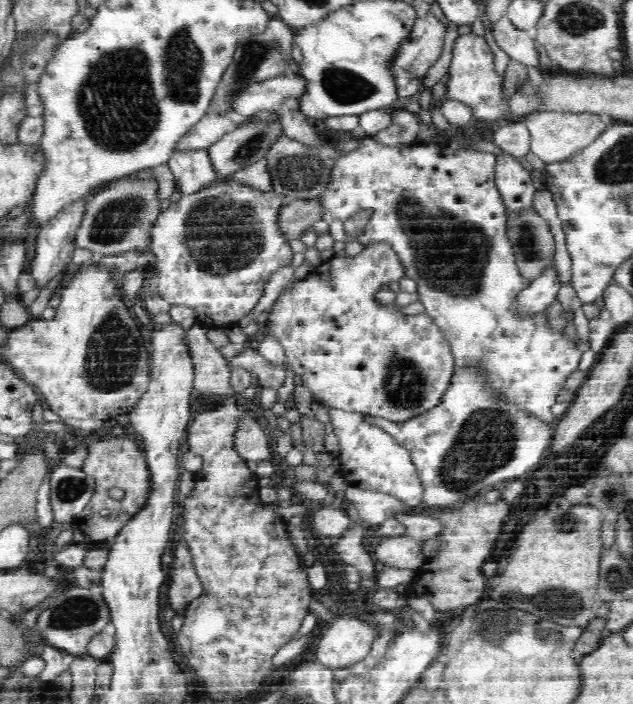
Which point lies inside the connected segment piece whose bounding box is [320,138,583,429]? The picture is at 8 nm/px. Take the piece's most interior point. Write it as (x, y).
(439, 209)

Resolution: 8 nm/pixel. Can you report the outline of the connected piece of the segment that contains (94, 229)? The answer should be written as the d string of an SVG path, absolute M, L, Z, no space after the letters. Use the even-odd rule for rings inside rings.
M128 174L111 180L90 200L78 232L77 247L89 249L95 257L147 253L152 249L152 230L161 213L160 184L156 178Z

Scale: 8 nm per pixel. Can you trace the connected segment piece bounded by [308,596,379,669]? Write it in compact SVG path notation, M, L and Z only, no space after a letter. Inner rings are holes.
M314 596L312 598L308 609L317 617L328 621L328 630L323 634L320 644L318 644L318 650L316 650L320 664L330 669L348 668L350 665L358 663L362 658L365 658L370 653L374 640L378 638L379 633L376 630L376 626L372 622L361 620L359 614L355 618L342 616L341 613L334 614L334 612L330 612L328 608L324 607L322 601L314 599Z

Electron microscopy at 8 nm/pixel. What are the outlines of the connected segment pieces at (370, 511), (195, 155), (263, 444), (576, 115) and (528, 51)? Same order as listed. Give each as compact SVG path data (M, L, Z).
M346 486L341 495L354 504L362 520L368 520L376 525L384 524L388 520L394 520L398 514L416 509L394 494L377 490L362 490L358 487Z
M209 147L175 149L167 160L182 195L192 194L208 186L219 175L210 157Z
M246 416L240 430L234 434L233 448L248 462L271 462L274 458L268 431L262 428L251 418Z
M542 111L530 113L524 118L530 131L532 142L530 150L542 159L546 166L558 163L572 156L580 147L593 141L607 127L598 113Z
M507 16L500 18L491 29L496 44L508 56L528 68L540 67L540 53L532 31L518 28Z

